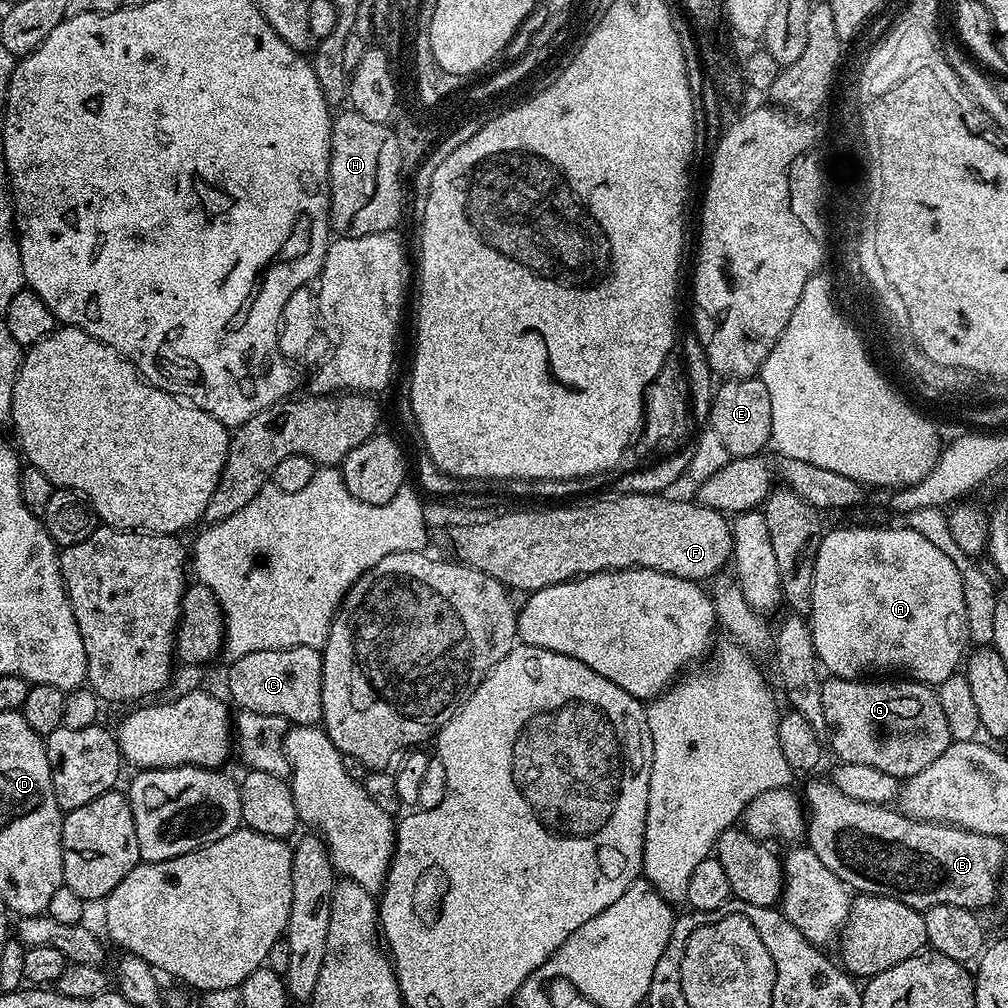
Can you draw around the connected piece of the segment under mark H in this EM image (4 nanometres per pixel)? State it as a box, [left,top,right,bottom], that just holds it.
[328,110,394,209]

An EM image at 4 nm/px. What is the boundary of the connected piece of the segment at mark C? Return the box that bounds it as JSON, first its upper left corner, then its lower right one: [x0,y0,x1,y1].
[228,648,322,726]

